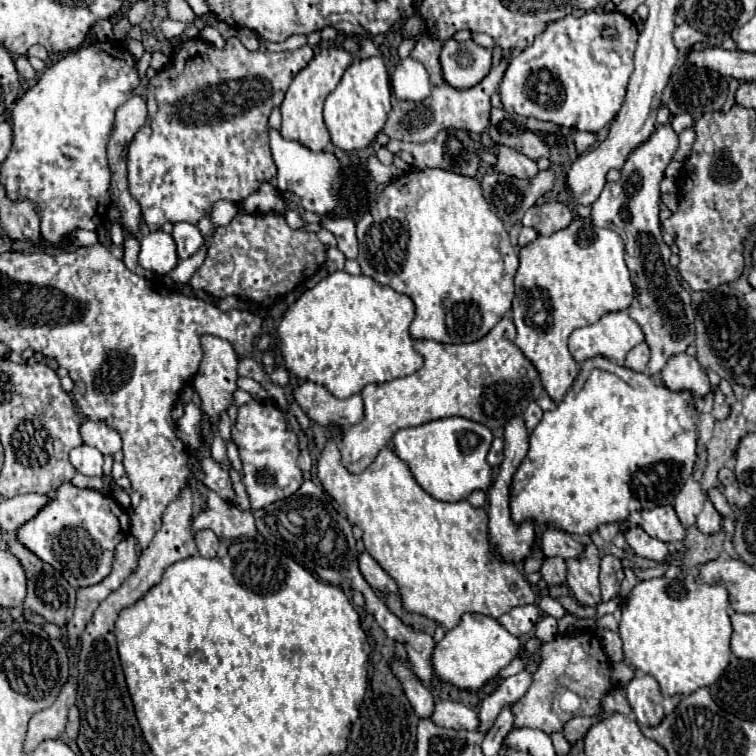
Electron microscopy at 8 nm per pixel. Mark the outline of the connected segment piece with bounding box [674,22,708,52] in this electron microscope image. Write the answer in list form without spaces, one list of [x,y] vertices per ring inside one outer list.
[[[684,22],[682,26],[678,26],[676,32],[674,32],[674,44],[676,44],[676,48],[682,50],[682,52],[686,52],[686,50],[690,50],[694,44],[706,42],[706,40],[708,40],[708,36],[702,36],[702,32],[690,28],[690,24],[686,24],[686,22]]]

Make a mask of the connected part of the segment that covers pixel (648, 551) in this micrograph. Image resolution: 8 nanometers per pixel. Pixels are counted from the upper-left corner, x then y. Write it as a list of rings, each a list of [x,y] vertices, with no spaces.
[[[634,526],[626,532],[626,540],[632,546],[632,550],[636,552],[636,556],[654,560],[654,562],[664,562],[668,556],[668,544],[648,536],[640,526]]]

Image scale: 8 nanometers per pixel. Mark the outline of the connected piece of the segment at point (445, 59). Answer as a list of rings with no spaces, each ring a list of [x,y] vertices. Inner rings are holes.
[[[448,38],[442,44],[440,54],[444,82],[458,90],[472,88],[490,72],[490,60],[490,50],[478,46],[474,40],[456,42],[454,38]]]

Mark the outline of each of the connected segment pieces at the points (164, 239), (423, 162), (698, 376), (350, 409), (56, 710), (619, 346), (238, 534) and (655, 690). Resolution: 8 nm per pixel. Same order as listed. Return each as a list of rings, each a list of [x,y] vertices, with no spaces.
[[[162,230],[150,232],[148,236],[144,236],[140,240],[138,264],[144,270],[150,270],[150,272],[154,272],[158,276],[168,274],[178,264],[176,244],[174,244],[172,236],[162,232]]]
[[[458,130],[456,140],[448,140],[448,132],[440,132],[428,142],[408,144],[408,150],[414,156],[412,166],[416,170],[446,168],[448,172],[458,172],[462,176],[474,178],[480,166],[476,144],[464,130]]]
[[[676,354],[662,370],[666,388],[672,392],[690,392],[698,402],[710,394],[710,380],[696,358],[688,354]]]
[[[302,382],[292,390],[292,400],[306,412],[306,416],[318,426],[338,424],[342,428],[356,424],[364,416],[364,406],[360,394],[346,400],[334,398],[324,386],[314,382]]]
[[[70,676],[70,680],[62,686],[62,692],[58,694],[56,702],[34,714],[28,726],[28,736],[24,740],[24,752],[30,754],[42,740],[48,738],[58,738],[64,728],[66,728],[66,720],[68,720],[68,708],[74,704],[76,700],[76,682],[74,676]]]
[[[620,310],[620,312],[604,314],[596,324],[576,328],[570,336],[568,346],[570,346],[570,352],[576,362],[584,362],[590,356],[606,356],[610,362],[622,364],[624,356],[630,352],[630,348],[634,348],[642,342],[644,342],[644,336],[642,336],[642,328],[638,328],[638,322],[632,320],[626,310]]]
[[[202,486],[202,492],[206,494],[208,508],[194,518],[192,532],[198,530],[212,530],[218,538],[254,538],[256,536],[256,524],[254,516],[250,512],[240,510],[236,504],[220,500],[212,490]]]
[[[636,676],[630,680],[626,686],[626,698],[634,708],[638,724],[644,726],[658,726],[680,702],[680,696],[664,698],[652,676]]]

